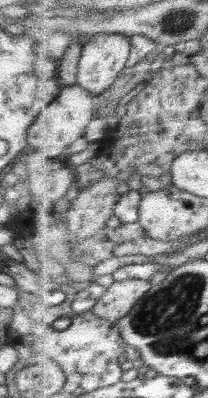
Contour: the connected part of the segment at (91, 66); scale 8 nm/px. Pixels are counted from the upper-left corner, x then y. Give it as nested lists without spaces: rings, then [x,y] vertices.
[[[98,34],[91,38],[84,45],[77,84],[101,95],[124,74],[131,49],[131,37],[126,34]]]

